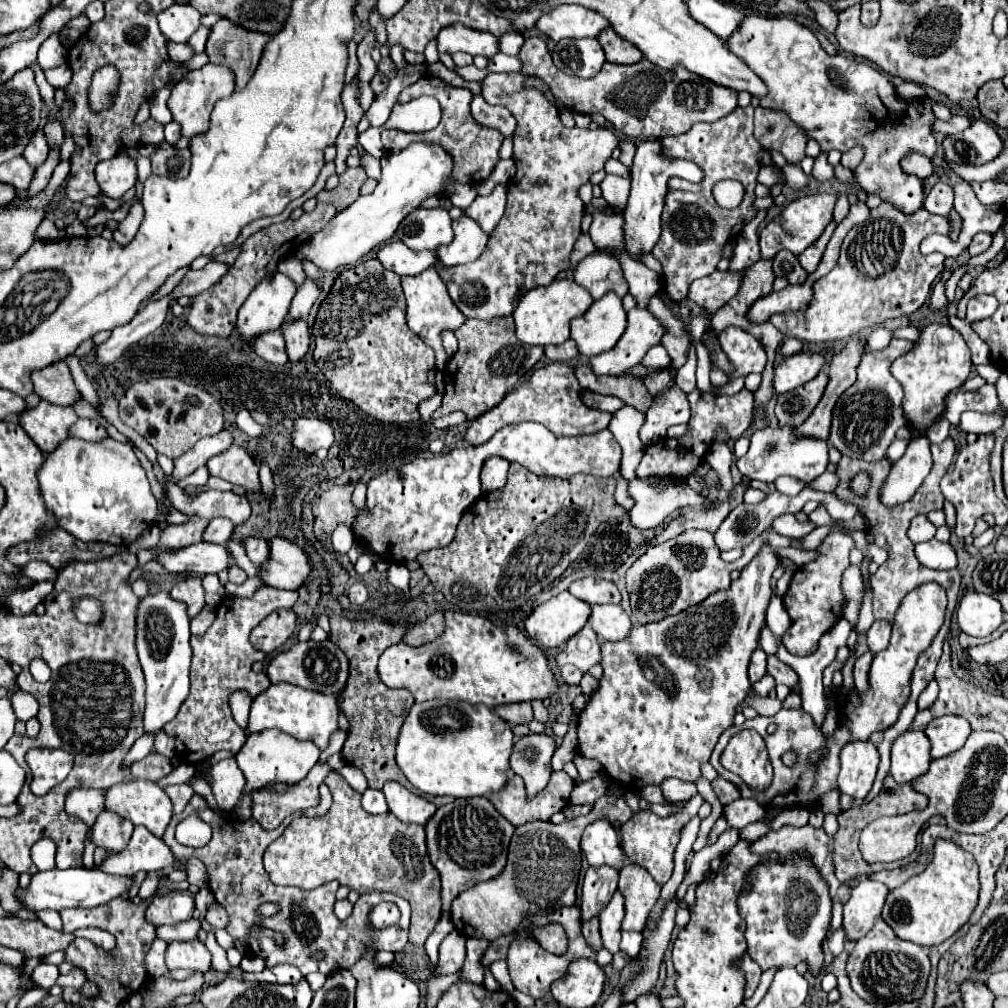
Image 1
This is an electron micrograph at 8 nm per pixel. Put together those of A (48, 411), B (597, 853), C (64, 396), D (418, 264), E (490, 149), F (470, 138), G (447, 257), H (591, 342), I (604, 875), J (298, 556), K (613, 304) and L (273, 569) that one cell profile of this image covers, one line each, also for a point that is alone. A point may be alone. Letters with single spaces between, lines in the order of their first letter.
A
B
C
D
E F
G
H K
I
J L

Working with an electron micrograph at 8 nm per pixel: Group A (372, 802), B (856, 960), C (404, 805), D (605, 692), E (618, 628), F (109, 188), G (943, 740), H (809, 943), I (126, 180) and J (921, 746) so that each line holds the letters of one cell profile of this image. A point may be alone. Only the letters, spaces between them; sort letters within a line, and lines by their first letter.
A
B
C
D
E
F I
G
H
J

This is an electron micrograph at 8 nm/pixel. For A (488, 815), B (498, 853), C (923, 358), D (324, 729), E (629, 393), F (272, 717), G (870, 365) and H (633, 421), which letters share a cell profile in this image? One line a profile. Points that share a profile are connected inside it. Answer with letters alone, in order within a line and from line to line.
A B
C
D F
E
G
H

